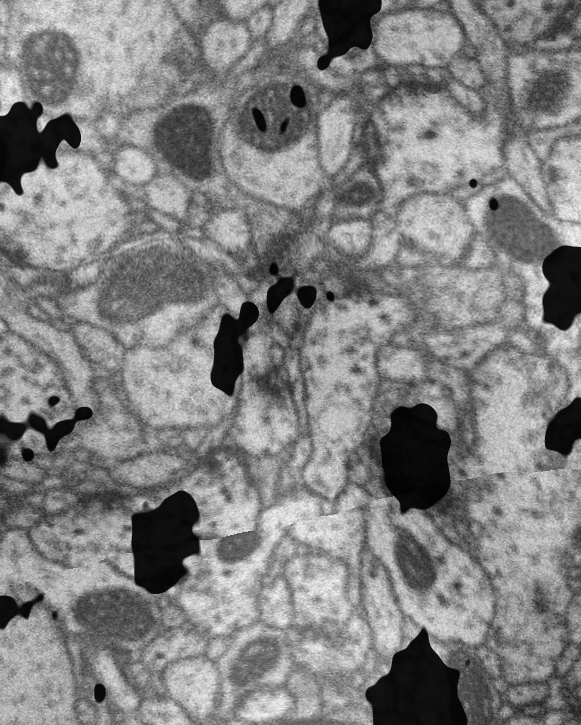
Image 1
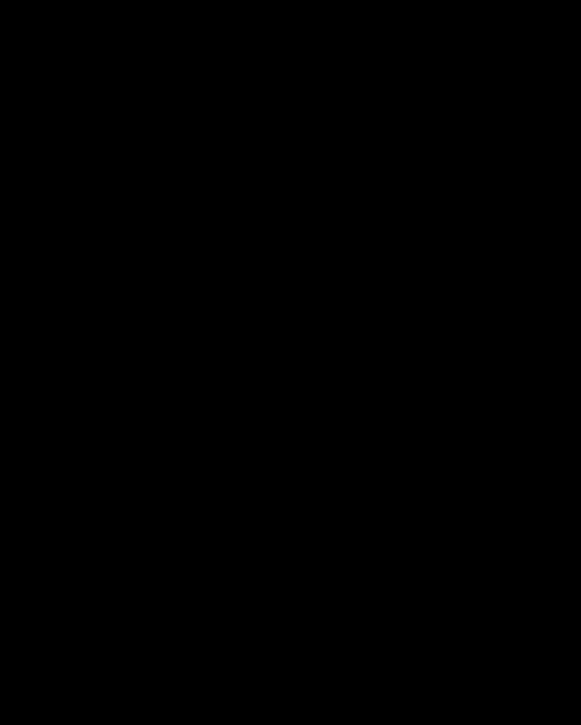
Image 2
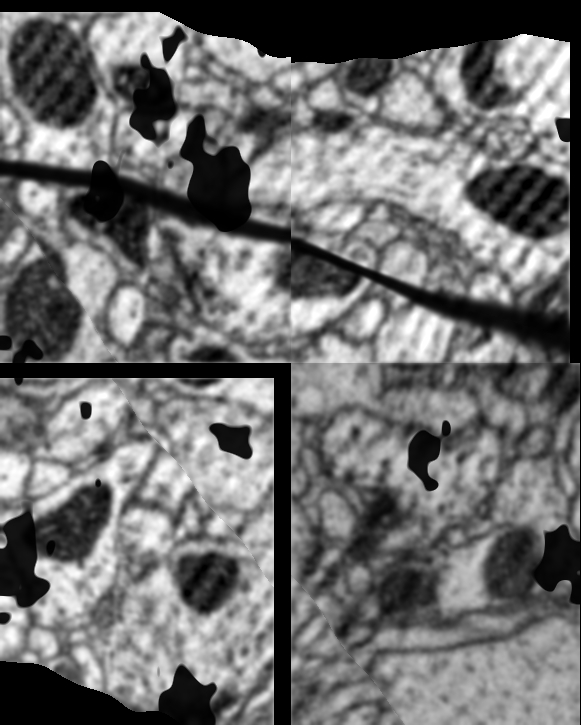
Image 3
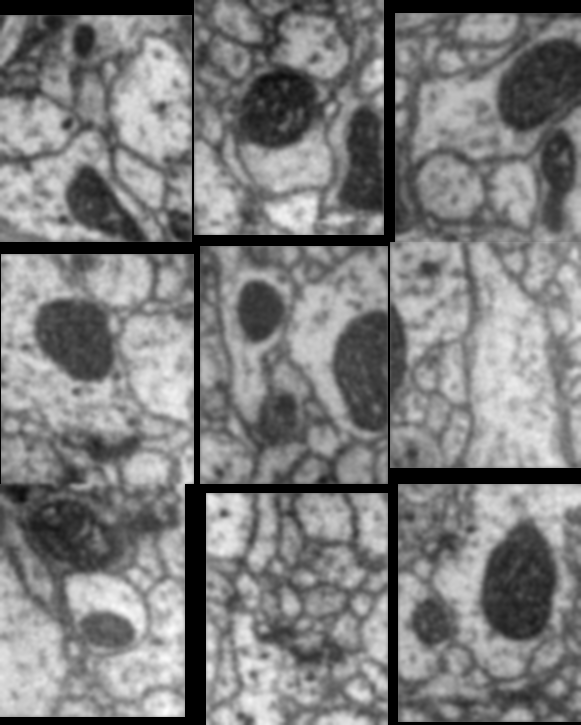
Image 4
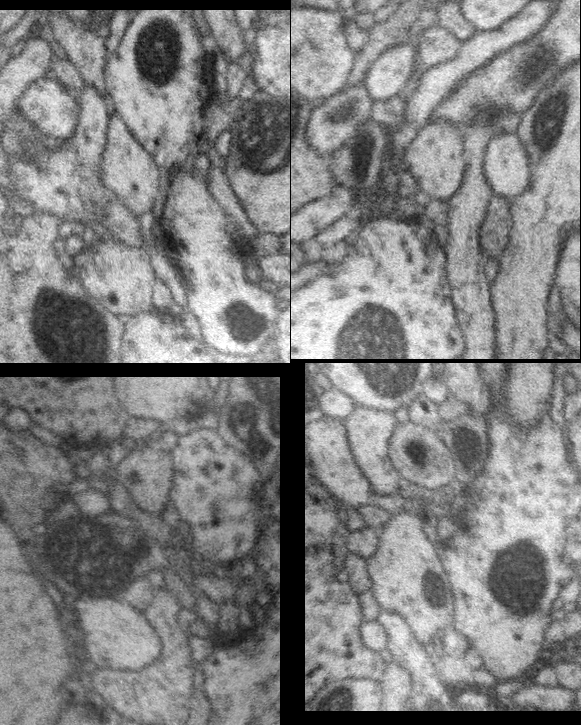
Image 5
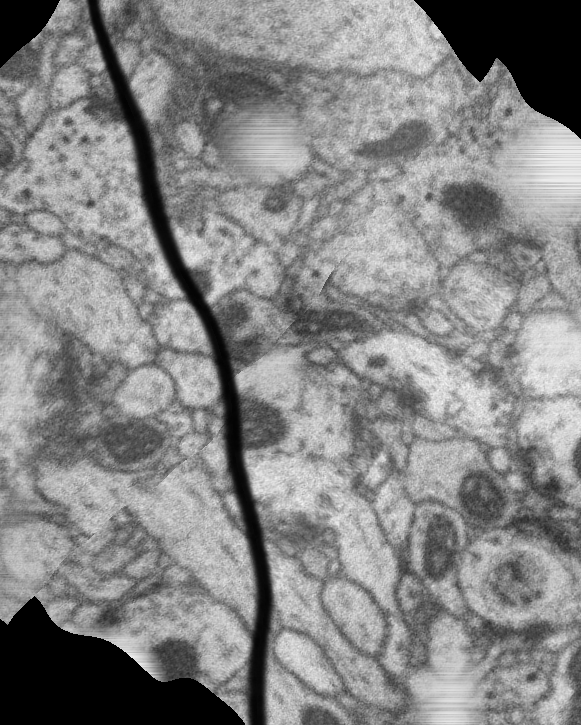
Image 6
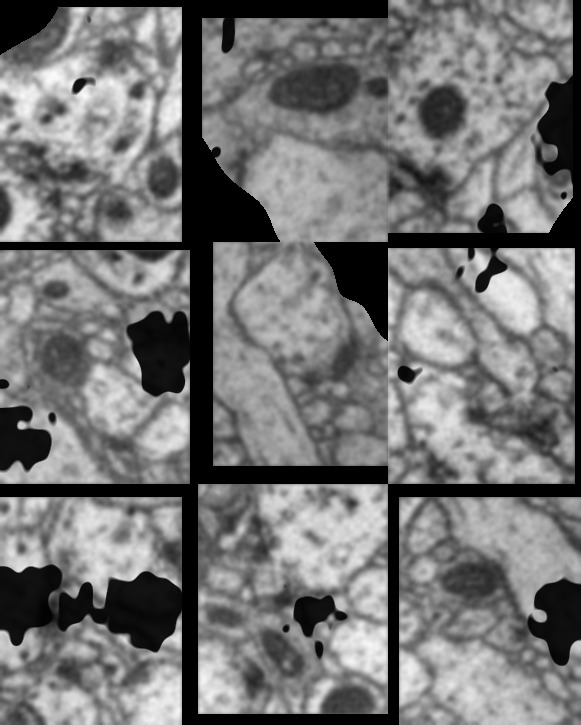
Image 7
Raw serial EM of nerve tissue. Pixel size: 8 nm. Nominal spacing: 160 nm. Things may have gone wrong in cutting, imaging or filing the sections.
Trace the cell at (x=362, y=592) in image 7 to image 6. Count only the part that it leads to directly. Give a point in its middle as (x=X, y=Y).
(x=200, y=382)

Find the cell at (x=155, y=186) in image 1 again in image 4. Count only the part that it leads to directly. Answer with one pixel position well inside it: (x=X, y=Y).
(x=146, y=183)

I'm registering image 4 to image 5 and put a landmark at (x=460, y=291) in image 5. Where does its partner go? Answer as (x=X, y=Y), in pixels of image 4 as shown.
(x=470, y=270)

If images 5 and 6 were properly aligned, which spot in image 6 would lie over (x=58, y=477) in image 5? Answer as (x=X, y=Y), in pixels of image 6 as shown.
(x=342, y=139)

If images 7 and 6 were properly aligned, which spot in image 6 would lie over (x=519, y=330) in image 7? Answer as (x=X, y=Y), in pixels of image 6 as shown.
(x=299, y=635)

